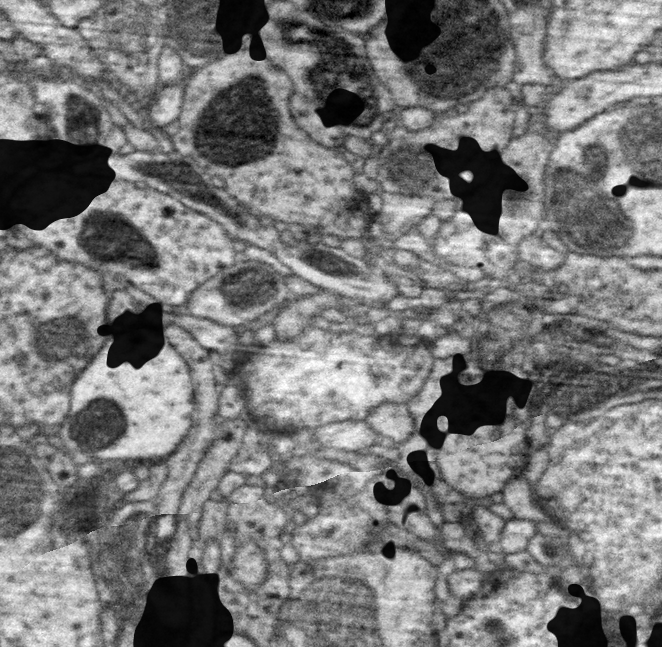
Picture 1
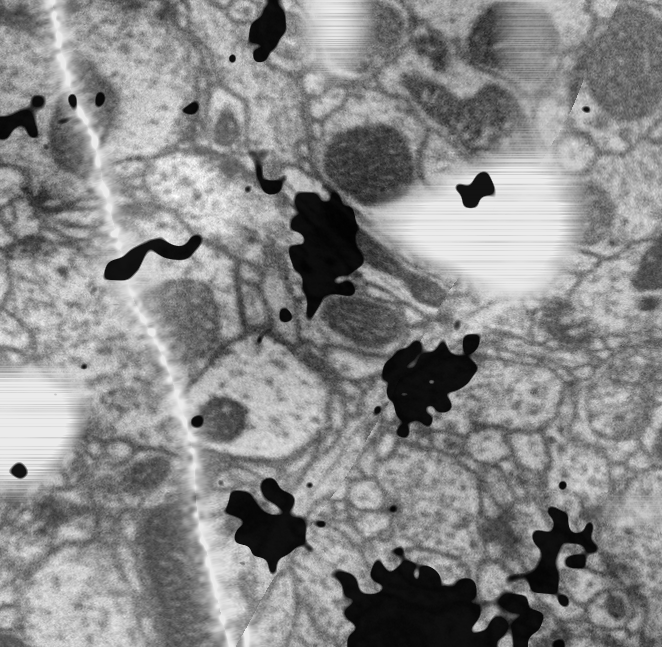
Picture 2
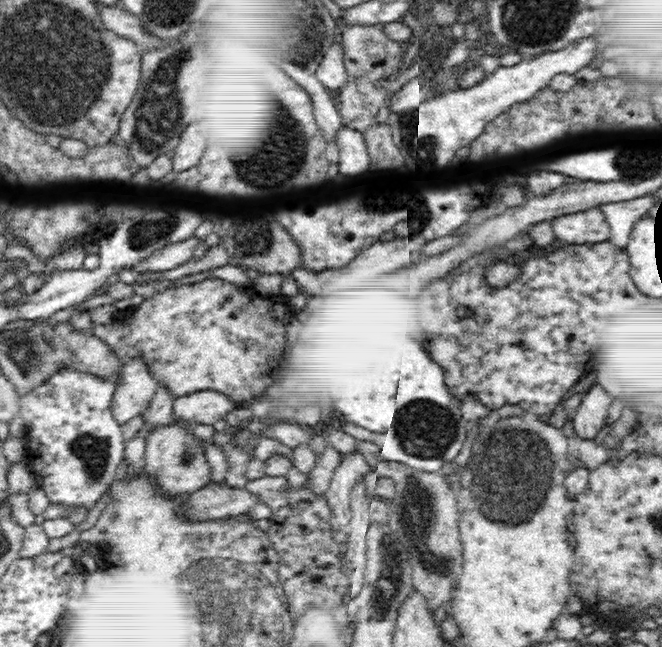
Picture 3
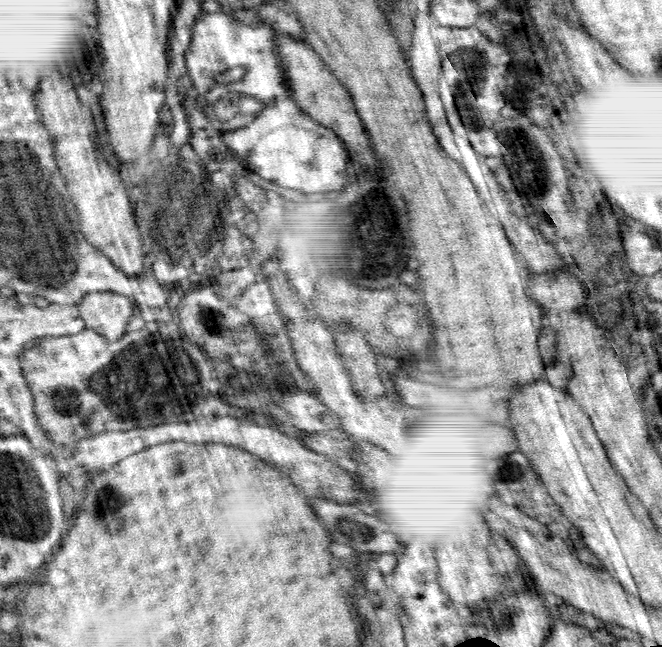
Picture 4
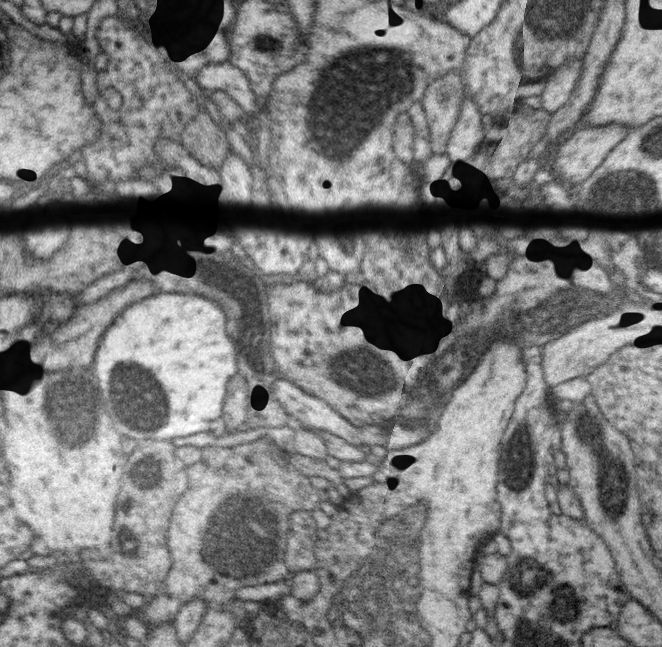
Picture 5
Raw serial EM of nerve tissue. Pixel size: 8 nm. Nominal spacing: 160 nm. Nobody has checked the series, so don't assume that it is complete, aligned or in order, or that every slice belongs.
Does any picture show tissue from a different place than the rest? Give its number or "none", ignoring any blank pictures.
4

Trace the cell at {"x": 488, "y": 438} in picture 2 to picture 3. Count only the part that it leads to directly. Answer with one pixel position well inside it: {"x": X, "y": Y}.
{"x": 203, "y": 407}

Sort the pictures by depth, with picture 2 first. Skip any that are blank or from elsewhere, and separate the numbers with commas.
2, 1, 3, 5

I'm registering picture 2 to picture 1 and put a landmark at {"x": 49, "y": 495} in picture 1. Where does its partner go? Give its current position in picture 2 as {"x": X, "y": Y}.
{"x": 153, "y": 509}

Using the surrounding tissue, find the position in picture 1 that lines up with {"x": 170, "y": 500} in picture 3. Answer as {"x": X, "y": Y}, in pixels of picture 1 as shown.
{"x": 385, "y": 511}

